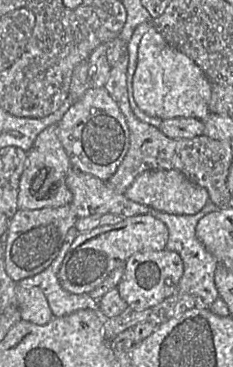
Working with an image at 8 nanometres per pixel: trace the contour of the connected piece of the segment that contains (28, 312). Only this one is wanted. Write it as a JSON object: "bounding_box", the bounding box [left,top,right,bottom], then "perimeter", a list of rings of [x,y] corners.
{"bounding_box":[16,285,54,325],"perimeter":[[[17,285],[16,297],[21,319],[44,325],[54,317],[48,300],[39,287]]]}

